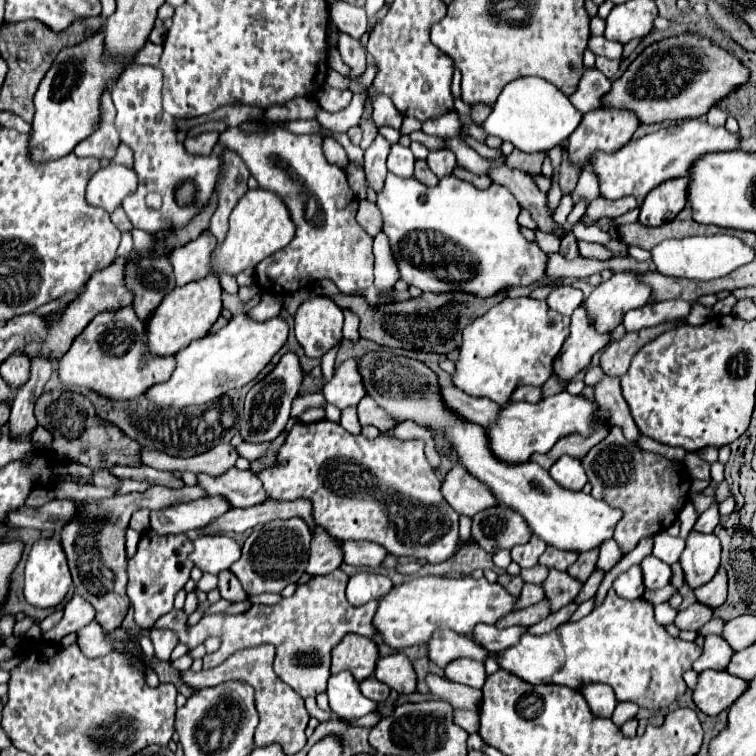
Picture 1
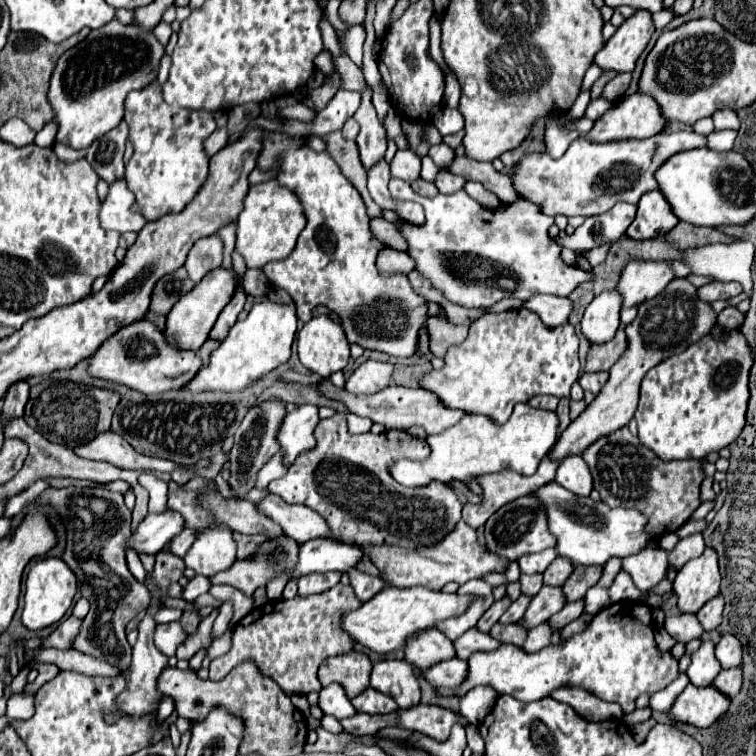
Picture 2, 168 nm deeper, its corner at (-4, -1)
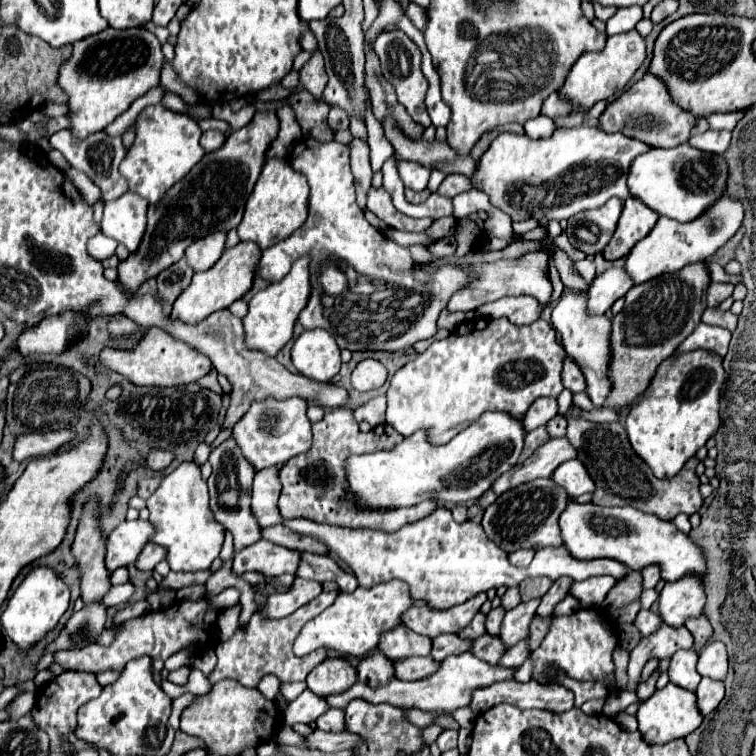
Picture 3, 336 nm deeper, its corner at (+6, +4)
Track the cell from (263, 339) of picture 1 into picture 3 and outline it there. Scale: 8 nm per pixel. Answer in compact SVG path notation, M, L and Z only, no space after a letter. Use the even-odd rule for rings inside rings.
M299 258L293 266L291 272L277 284L269 284L265 290L257 292L249 300L249 310L243 318L243 328L245 328L245 346L251 350L259 350L267 356L275 356L293 336L293 326L295 320L301 312L301 306L305 306L305 300L309 296L309 272L307 272L309 260Z

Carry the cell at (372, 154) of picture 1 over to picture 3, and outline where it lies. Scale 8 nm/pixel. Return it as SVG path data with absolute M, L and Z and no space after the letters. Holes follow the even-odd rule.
M369 188L367 192L367 208L377 214L377 218L381 218L387 226L397 228L397 230L405 230L405 232L423 232L433 220L429 218L411 218L405 216L401 212L397 212L397 208L391 202L391 196L387 194L385 188Z

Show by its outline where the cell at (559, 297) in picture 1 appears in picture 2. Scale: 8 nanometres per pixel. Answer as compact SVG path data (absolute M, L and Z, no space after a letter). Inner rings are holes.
M535 295L523 303L525 309L539 315L547 327L557 327L567 323L571 313L571 301L567 297L551 297L551 295Z

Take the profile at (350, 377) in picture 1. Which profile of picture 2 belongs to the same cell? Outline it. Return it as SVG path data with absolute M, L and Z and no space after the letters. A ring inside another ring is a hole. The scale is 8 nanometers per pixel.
M365 361L361 367L355 369L355 373L347 379L345 389L355 395L371 395L391 385L391 363L379 363L379 361Z

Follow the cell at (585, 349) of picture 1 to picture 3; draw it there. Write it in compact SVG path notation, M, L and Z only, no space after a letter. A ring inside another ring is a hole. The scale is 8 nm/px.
M609 268L599 274L587 290L589 316L603 316L617 298L625 296L633 288L633 282L625 276L623 268Z

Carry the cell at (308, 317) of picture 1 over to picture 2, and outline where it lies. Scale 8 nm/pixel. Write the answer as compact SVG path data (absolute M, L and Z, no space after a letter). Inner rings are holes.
M325 315L303 325L297 335L297 353L303 367L323 379L343 371L351 357L343 327Z

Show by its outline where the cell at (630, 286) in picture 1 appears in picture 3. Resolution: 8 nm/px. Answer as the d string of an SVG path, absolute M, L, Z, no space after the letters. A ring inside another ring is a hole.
M727 194L709 208L701 218L693 222L675 222L671 218L659 218L655 228L635 244L635 248L629 252L625 260L625 272L633 280L633 284L643 284L651 278L657 278L667 272L679 272L683 266L691 262L707 260L719 246L723 246L741 226L743 220L743 208L741 202L731 200Z

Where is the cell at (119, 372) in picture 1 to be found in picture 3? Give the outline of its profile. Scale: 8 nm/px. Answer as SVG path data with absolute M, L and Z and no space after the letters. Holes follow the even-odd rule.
M149 328L131 350L103 348L99 354L99 362L105 368L129 378L135 386L181 386L199 380L211 368L211 360L205 354L173 338L161 328Z

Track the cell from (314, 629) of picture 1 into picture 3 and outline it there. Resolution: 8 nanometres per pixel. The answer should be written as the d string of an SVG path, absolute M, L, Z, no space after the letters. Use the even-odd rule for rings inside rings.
M325 590L321 592L315 600L311 600L309 604L305 604L303 608L297 608L293 614L281 618L281 620L271 620L267 618L263 612L255 612L251 616L251 620L247 622L245 628L237 628L233 632L233 636L225 642L219 642L215 646L215 654L217 654L217 666L215 670L207 676L207 680L211 684L223 680L223 678L233 678L237 682L241 682L243 686L257 686L259 680L267 674L275 674L281 682L299 682L305 680L307 674L327 656L327 648L319 648L307 656L295 656L291 646L293 640L297 638L297 632L303 628L305 622L309 622L313 616L317 616L319 612L323 612L329 604L333 604L333 600L337 598L339 590Z

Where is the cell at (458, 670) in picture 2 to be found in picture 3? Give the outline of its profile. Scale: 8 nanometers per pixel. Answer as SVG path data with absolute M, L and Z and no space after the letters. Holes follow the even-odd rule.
M411 656L395 662L395 674L399 680L421 680L437 672L437 666L439 662L435 662L431 656L425 656L425 658Z

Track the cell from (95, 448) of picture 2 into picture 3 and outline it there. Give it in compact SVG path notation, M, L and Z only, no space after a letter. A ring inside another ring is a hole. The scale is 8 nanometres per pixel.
M61 430L61 432L31 432L15 442L13 458L17 462L31 458L31 456L49 456L55 454L61 446L75 440L77 434L73 430Z

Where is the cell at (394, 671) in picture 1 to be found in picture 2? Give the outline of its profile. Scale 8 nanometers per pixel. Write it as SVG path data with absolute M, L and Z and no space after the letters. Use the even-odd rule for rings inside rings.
M385 659L375 663L371 671L371 687L391 695L399 709L411 709L421 701L419 681L413 675L413 665L407 661Z

